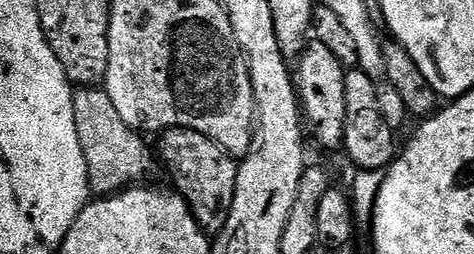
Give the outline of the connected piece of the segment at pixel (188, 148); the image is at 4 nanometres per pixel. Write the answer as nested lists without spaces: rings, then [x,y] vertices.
[[[169,127],[159,139],[158,155],[176,182],[175,190],[188,202],[192,216],[200,222],[200,228],[209,236],[220,235],[226,225],[226,217],[230,217],[230,205],[234,205],[237,160],[229,151],[222,149],[222,145],[194,129]]]

